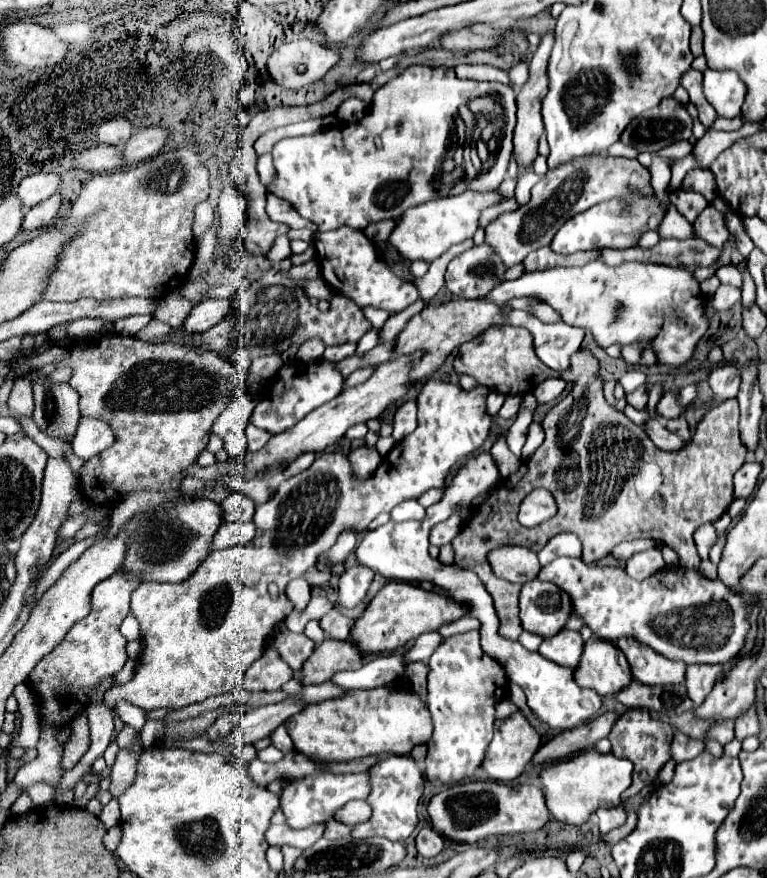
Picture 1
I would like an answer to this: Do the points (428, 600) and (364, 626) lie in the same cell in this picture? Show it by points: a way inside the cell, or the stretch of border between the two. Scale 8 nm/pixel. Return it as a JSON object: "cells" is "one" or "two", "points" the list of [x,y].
{"cells":"one","points":[[390,621],[368,628]]}

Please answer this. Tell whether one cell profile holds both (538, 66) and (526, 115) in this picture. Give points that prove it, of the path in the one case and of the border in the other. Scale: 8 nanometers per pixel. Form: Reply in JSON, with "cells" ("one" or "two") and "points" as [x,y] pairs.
{"cells":"one","points":[[527,90]]}

